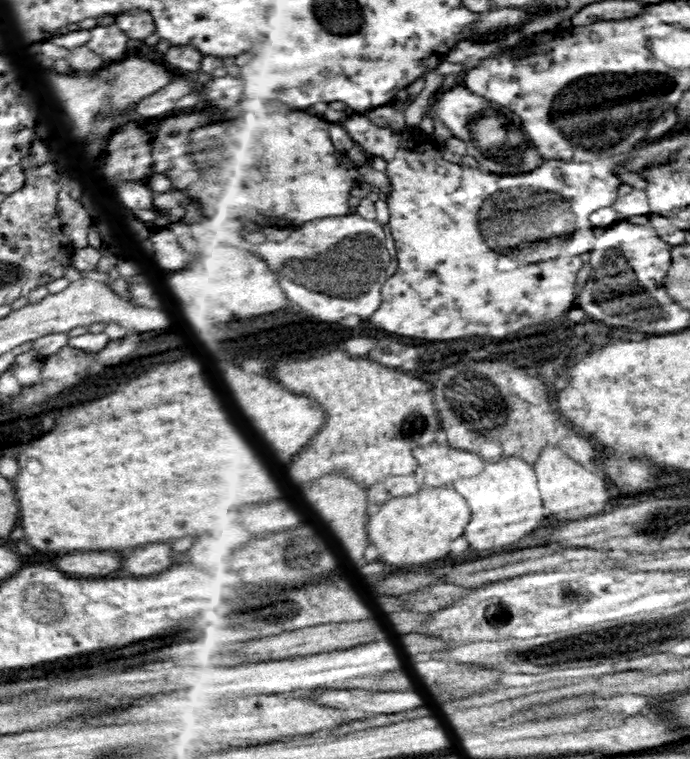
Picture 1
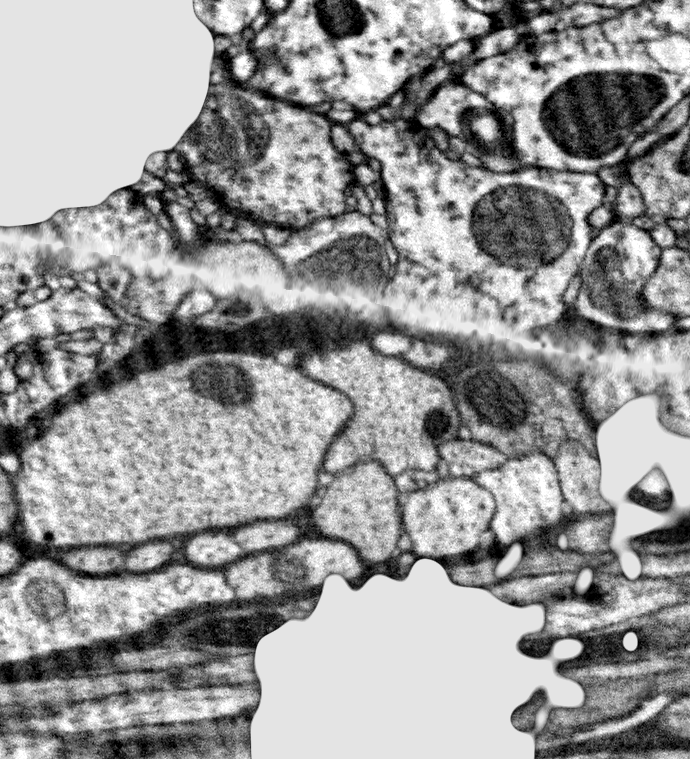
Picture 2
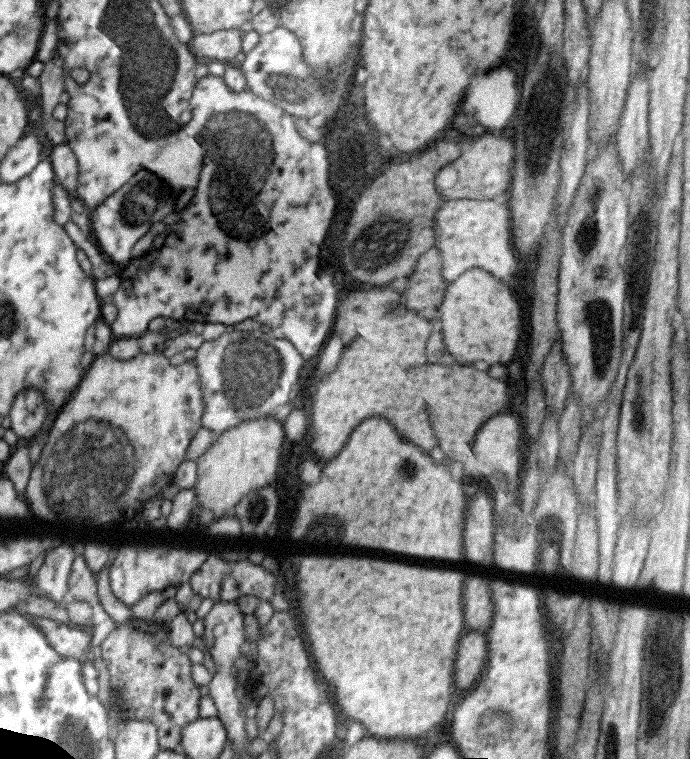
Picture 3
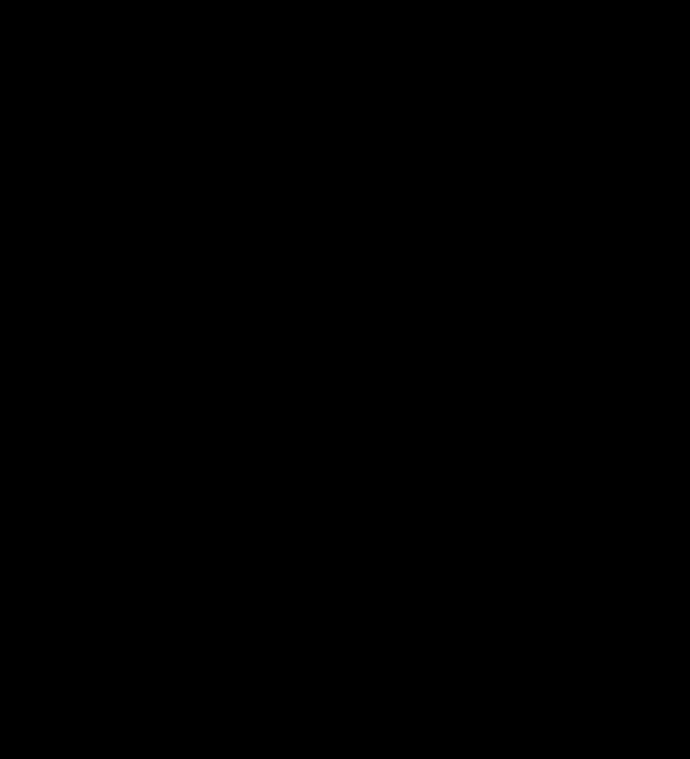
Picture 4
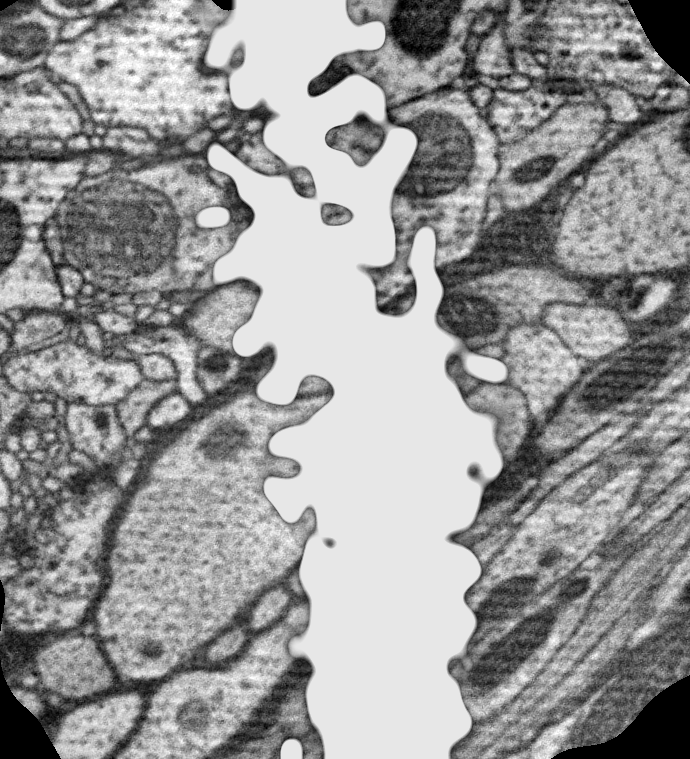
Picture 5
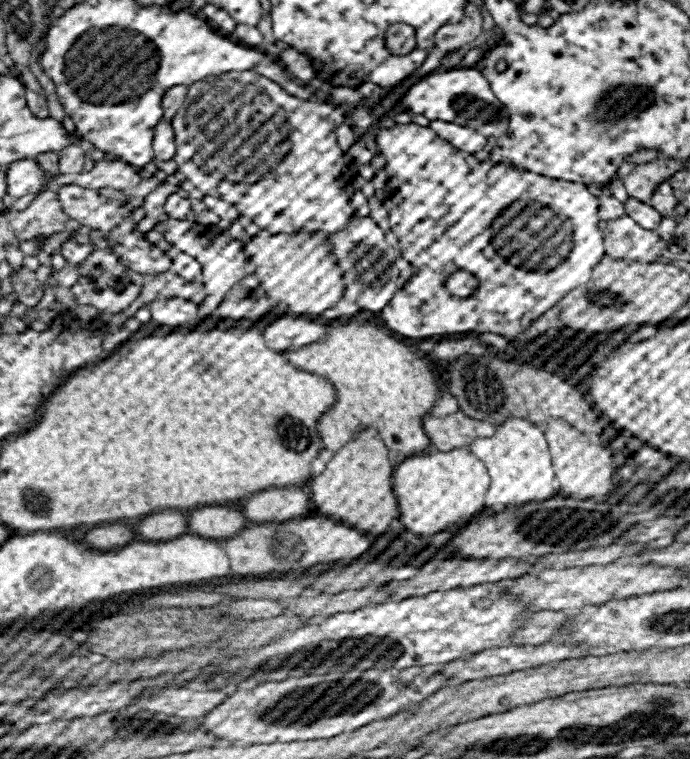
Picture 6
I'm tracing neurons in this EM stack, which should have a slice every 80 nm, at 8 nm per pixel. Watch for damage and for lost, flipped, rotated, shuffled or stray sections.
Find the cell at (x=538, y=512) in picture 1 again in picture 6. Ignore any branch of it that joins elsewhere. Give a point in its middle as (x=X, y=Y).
(x=520, y=471)

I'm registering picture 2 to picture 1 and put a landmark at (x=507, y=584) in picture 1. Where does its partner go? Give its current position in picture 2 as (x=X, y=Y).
(x=530, y=585)

